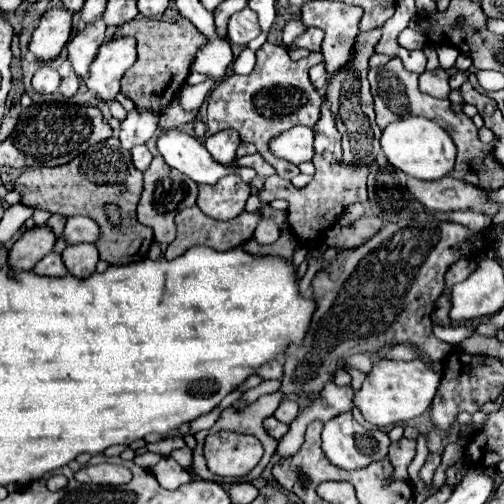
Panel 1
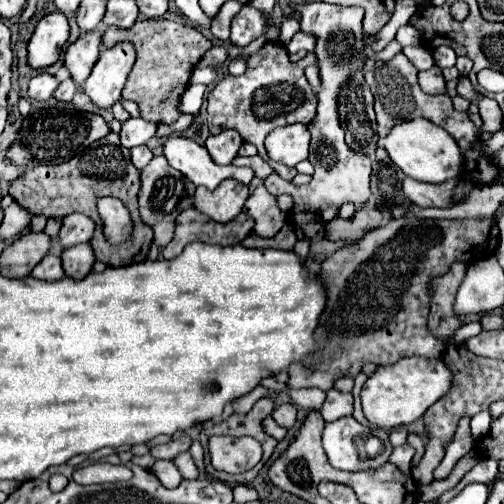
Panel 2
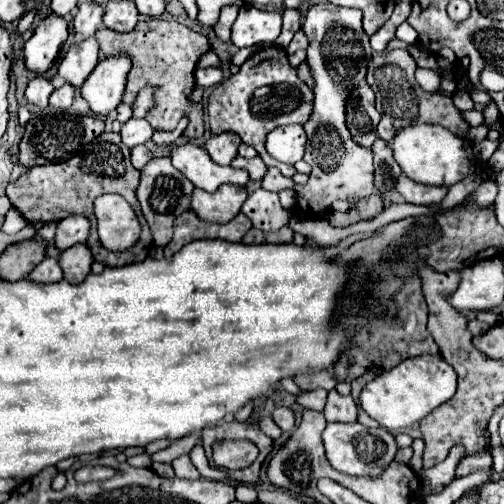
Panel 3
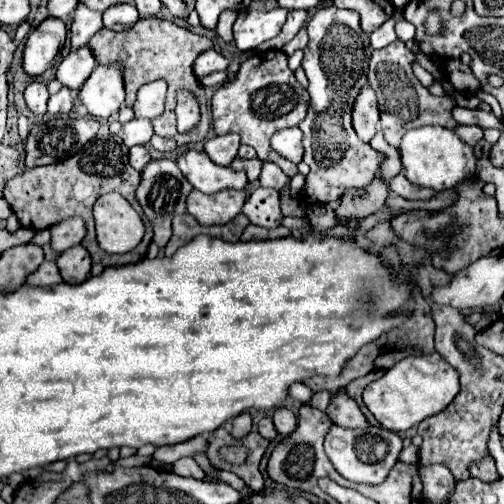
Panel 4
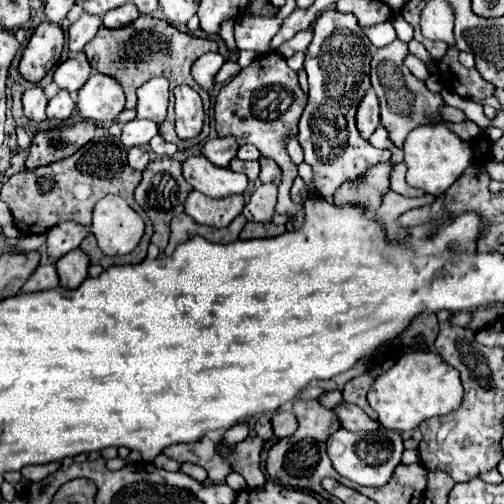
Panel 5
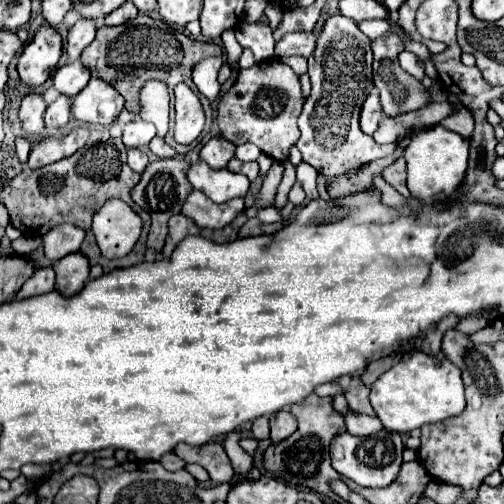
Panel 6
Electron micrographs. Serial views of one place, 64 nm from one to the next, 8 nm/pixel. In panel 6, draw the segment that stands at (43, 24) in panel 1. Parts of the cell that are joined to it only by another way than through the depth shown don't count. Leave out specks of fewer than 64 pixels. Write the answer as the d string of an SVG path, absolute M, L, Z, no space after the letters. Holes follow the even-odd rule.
M42 26L18 60L20 80L28 86L40 86L48 80L62 54L62 36L52 26Z

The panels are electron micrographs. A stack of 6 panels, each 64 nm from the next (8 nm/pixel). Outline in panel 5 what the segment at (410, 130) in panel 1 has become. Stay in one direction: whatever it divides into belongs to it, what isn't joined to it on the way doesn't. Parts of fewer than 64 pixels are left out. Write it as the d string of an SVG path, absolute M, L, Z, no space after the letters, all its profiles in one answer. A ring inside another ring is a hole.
M430 124L414 128L404 140L404 164L408 166L408 184L414 188L422 188L428 194L440 196L468 168L474 160L472 144L460 140L448 126Z

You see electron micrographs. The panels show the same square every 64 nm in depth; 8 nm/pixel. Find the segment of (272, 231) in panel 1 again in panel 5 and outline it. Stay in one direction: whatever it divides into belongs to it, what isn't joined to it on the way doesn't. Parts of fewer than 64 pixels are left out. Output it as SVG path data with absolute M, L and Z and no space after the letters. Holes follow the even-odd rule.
M262 184L252 196L250 202L244 206L244 216L250 222L272 222L276 214L276 186L274 184Z

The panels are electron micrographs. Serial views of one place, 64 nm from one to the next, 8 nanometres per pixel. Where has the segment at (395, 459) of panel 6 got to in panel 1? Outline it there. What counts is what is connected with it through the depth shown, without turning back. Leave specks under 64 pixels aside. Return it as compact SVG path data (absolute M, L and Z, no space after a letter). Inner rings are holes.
M352 412L340 414L332 420L328 420L324 424L322 430L322 450L328 456L328 460L344 470L354 470L354 468L364 468L370 462L376 462L380 458L384 458L388 454L388 446L390 446L390 438L384 430L374 428L374 430L366 430L362 428L354 418Z

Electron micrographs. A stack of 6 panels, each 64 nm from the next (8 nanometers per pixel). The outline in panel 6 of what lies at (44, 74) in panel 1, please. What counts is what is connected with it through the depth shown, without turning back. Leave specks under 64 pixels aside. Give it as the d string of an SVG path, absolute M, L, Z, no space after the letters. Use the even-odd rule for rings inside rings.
M30 92L24 96L22 106L20 106L20 120L22 128L28 138L40 138L44 134L44 112L46 112L46 102L42 94Z

